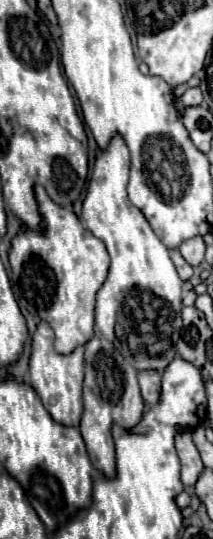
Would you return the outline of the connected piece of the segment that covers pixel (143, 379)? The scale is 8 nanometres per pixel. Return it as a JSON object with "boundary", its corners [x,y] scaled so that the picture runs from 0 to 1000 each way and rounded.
{"boundary":[[[648,692],[648,707],[657,707],[657,722],[667,722],[667,737],[685,751],[723,755],[751,740],[751,696],[742,692]]]}

